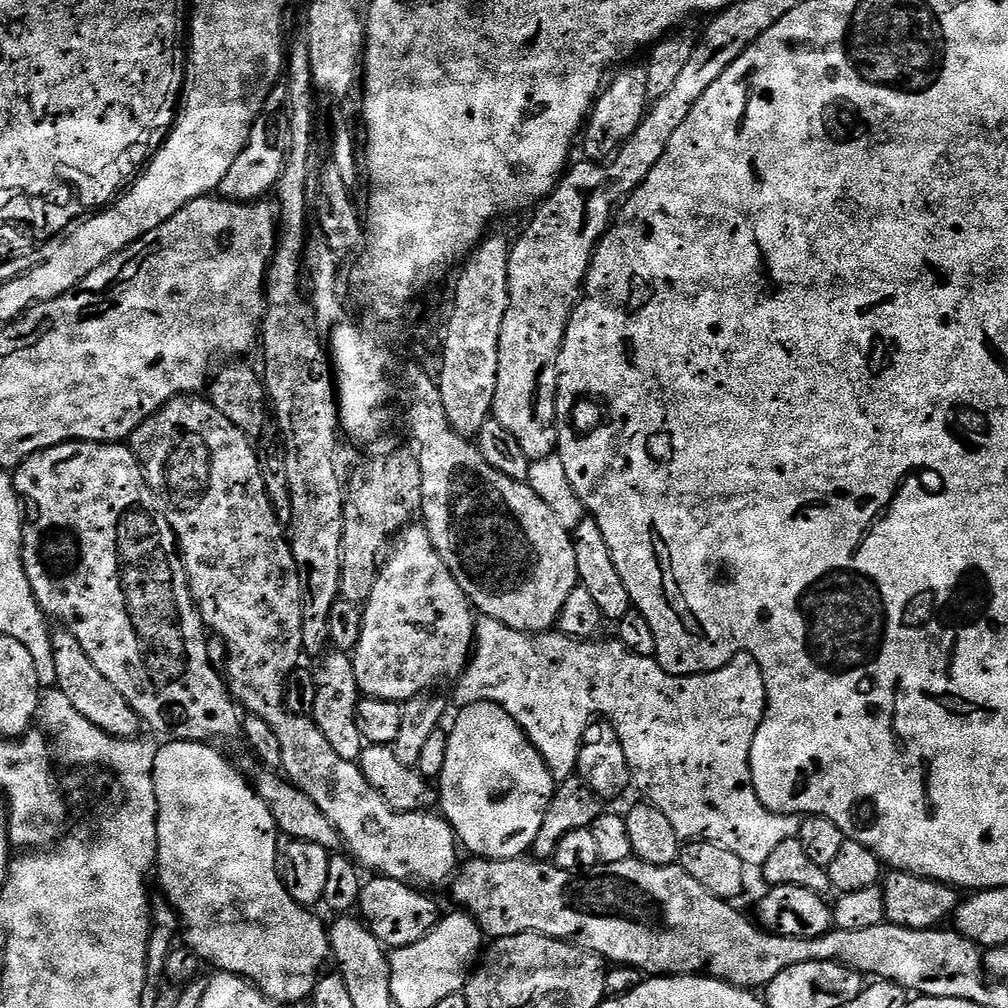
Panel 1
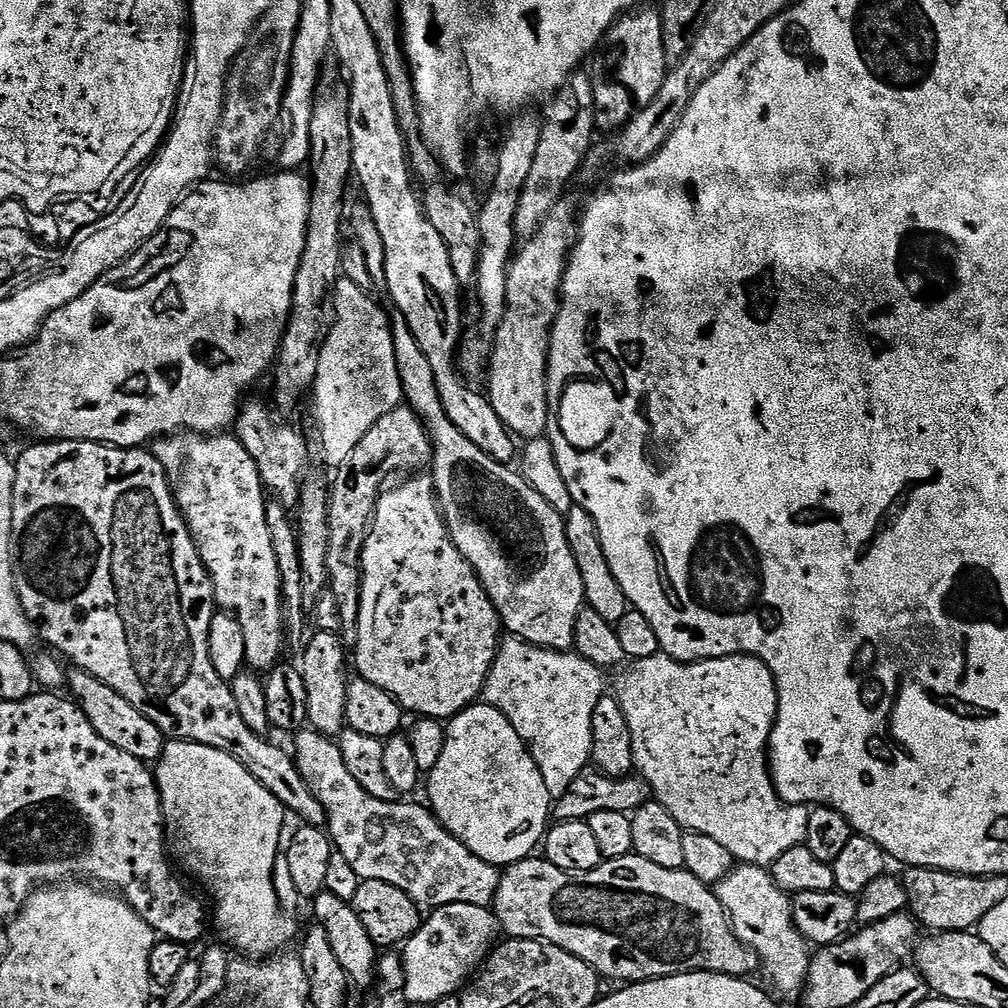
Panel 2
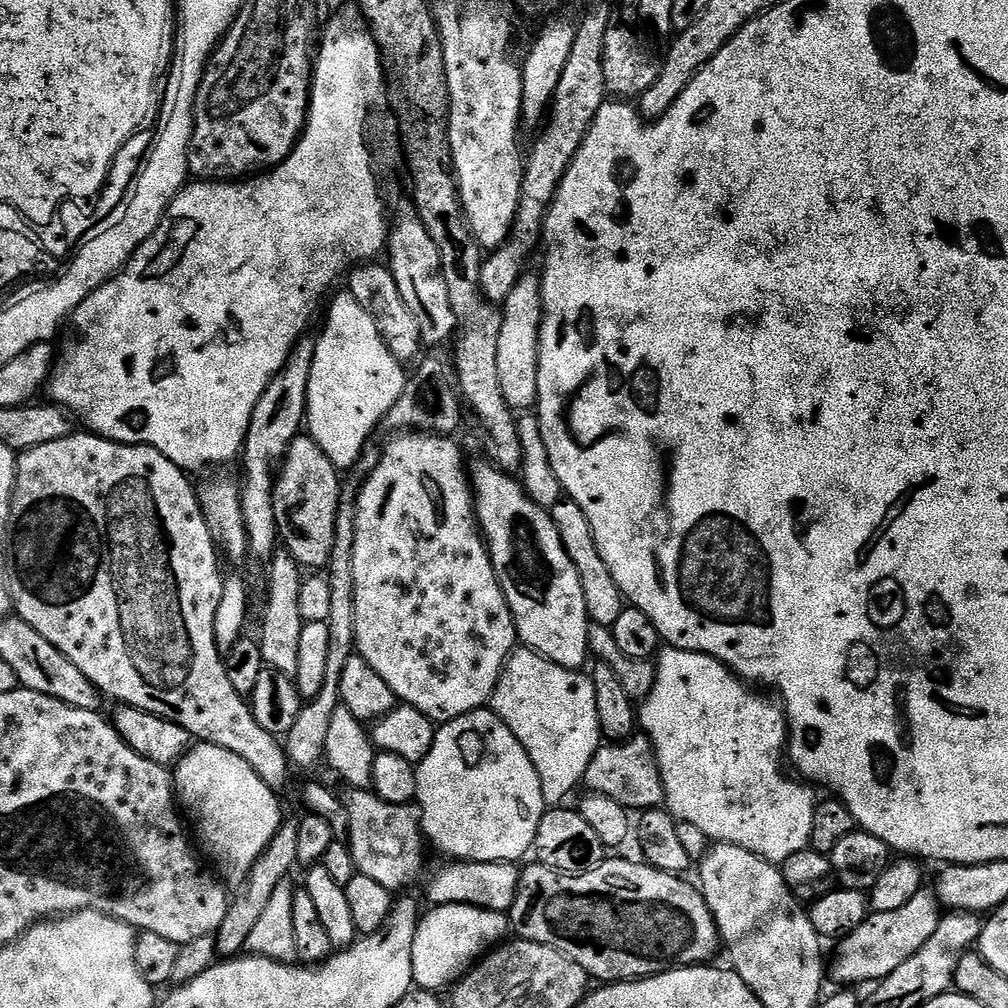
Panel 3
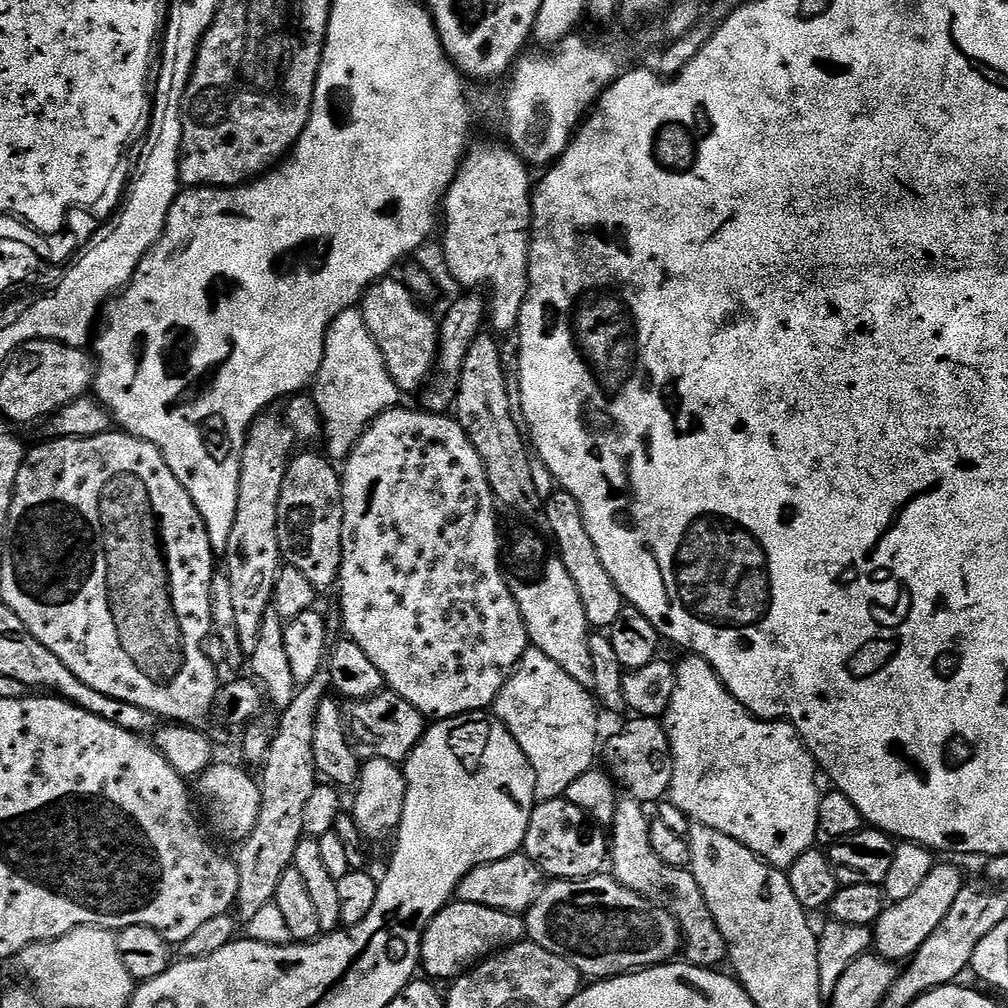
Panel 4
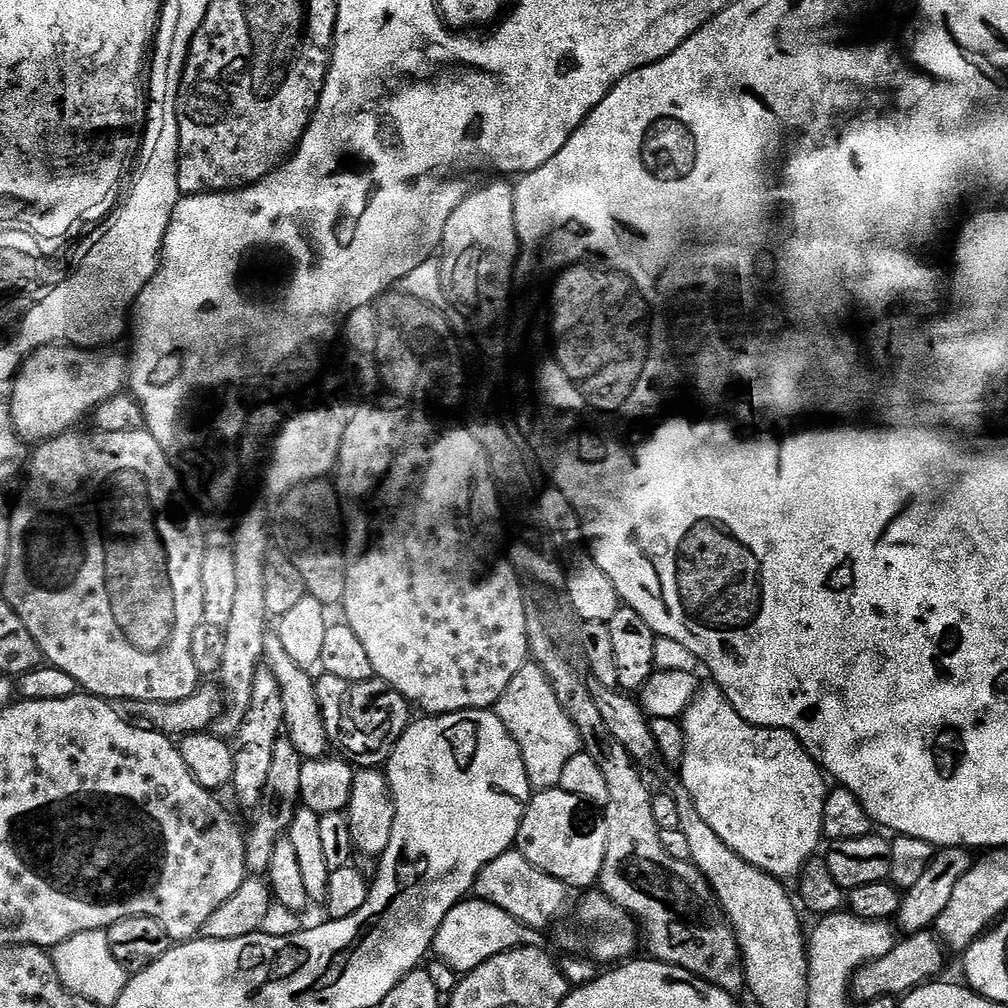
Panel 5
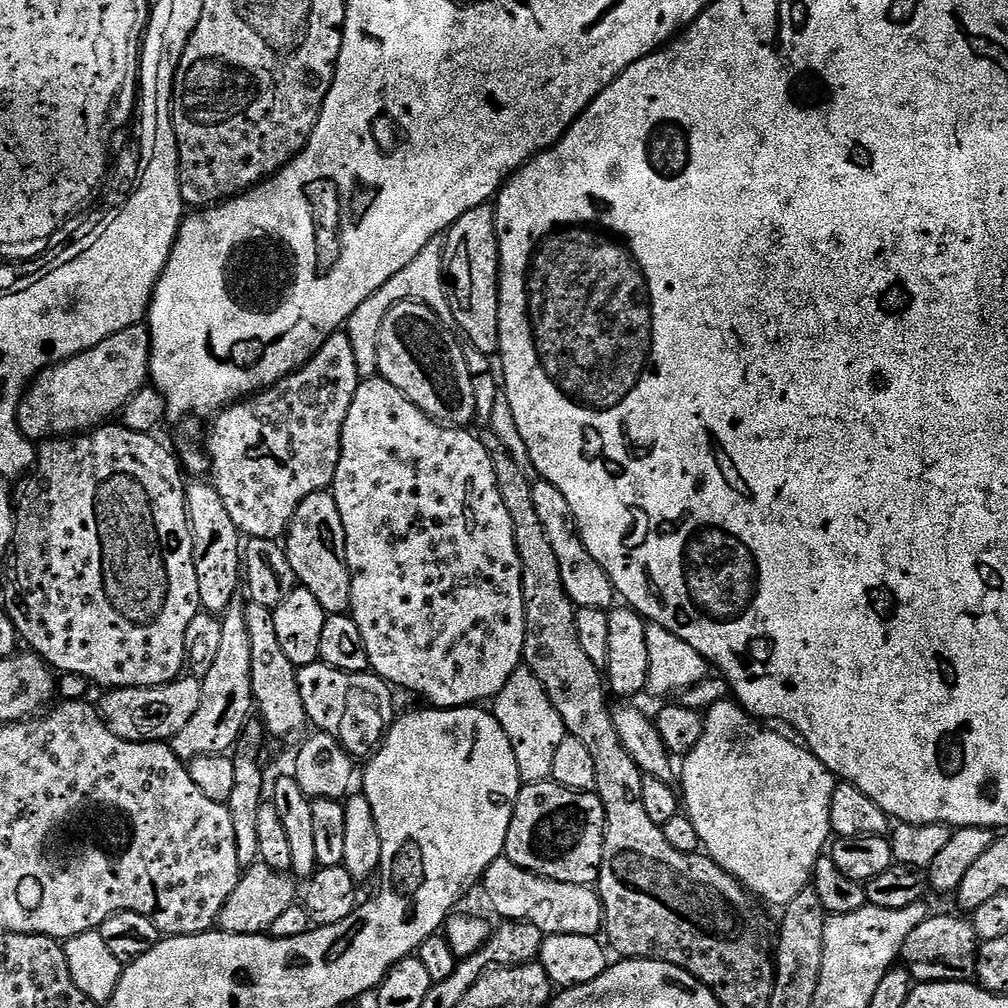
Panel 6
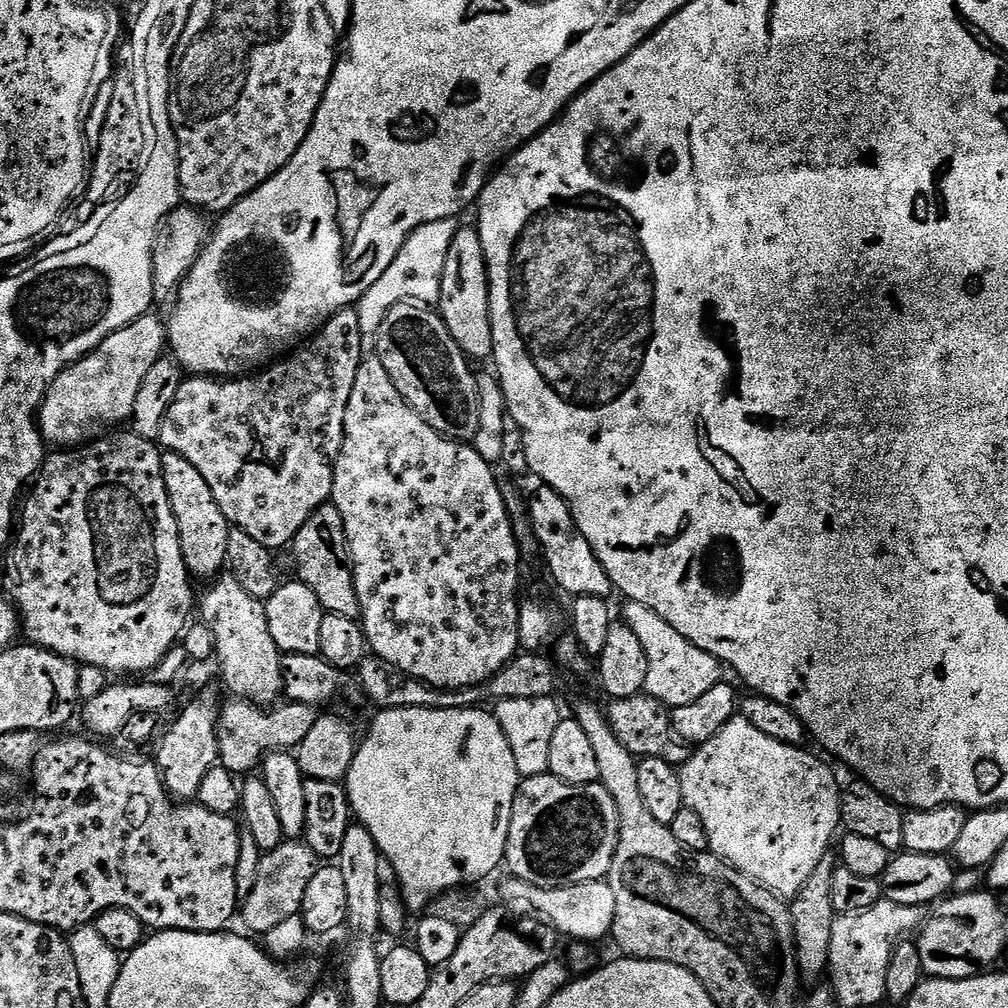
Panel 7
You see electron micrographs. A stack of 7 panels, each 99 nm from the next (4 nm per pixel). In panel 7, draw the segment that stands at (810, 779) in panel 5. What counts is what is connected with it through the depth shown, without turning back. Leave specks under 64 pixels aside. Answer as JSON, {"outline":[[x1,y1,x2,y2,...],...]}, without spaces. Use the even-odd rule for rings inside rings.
{"outline":[[737,714,710,742,699,745,679,769,684,806,701,816,712,855,781,898,794,897,802,890,814,866,829,855,828,843,837,839,836,828,841,827,841,785,836,785,835,774,806,749,786,746,786,742,762,734,762,730,750,726,744,716]]}

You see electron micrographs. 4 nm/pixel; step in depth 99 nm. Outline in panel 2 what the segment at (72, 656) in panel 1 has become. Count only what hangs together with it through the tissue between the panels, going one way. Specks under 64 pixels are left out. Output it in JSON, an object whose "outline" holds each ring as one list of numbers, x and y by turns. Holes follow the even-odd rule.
{"outline":[[75,666,67,669,66,688,72,691,71,699,82,710,82,714,86,714,90,726,94,726,94,730,102,734,110,746,118,746,122,754,134,754,134,758,145,762,159,760,166,743,164,733,158,730,158,726,154,726,154,722,150,722,150,718,146,718,146,714,134,710,134,706,126,702,118,690,98,682,98,678]]}

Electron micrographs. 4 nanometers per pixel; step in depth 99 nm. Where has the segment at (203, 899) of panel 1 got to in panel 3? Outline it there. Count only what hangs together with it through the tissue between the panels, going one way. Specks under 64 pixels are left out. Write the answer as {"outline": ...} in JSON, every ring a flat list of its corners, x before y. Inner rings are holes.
{"outline":[[203,742,193,743,192,747,189,748,189,750,185,754,185,756,183,756,180,759,179,764,175,765,175,768,174,768,174,791,175,791,175,793,178,797,179,807,181,809,183,809,183,811,186,813,186,816,187,816,186,811,188,811,188,816,189,816,190,819,192,819,193,826,196,827,196,836,197,837,195,836,195,839,198,841,198,844,199,844,198,839,200,839,200,844,201,844,202,847,204,847,205,854,208,855,209,858,212,859,214,863,216,863,216,868,217,869,215,868,215,871,218,873,219,879,221,881,223,881,223,883,225,885,228,885,228,886,233,886,232,884,237,884,237,886,243,885,245,883,245,881,247,881,247,879,248,879,248,874,252,870,252,865,255,864,257,858,259,858,259,856,261,856,264,853,264,851,266,850,266,846,270,846,270,842,274,838,274,834,277,832,277,830,281,826,282,817,280,817,280,800,279,800,278,797,276,797,276,796,279,796,279,795,277,795,277,793,270,786,266,786,266,782,262,782,262,778,258,778,258,774,250,766,250,762,245,762,243,760,243,758,238,758,238,754,230,754,230,750,222,750,222,746,214,746,213,744,205,744]]}

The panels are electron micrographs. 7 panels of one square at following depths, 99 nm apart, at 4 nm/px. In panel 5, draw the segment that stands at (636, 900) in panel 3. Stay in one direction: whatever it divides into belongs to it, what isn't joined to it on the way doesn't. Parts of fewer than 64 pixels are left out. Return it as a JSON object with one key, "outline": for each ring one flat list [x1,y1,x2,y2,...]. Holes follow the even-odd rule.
{"outline":[[588,890,583,893,580,905,568,924,568,929,560,936,560,944,576,956,589,956,604,966,616,966,627,961,636,948,638,925,632,915,622,910,609,896,599,890]]}

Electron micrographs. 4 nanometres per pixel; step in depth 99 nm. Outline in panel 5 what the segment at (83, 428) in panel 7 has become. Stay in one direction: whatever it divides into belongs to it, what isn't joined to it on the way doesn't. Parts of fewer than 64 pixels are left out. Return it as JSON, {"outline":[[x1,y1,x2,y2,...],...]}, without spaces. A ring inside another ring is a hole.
{"outline":[[52,344,48,348,39,348,32,352,20,369,16,372,16,379,12,381,12,405,10,418,18,438,25,445,35,446,53,440,64,432,71,432,77,427,80,419,91,417,97,406,106,402,106,398,114,398,119,392,125,391,128,383,129,357,115,352,115,347,101,346,95,350,86,348,73,348]]}

